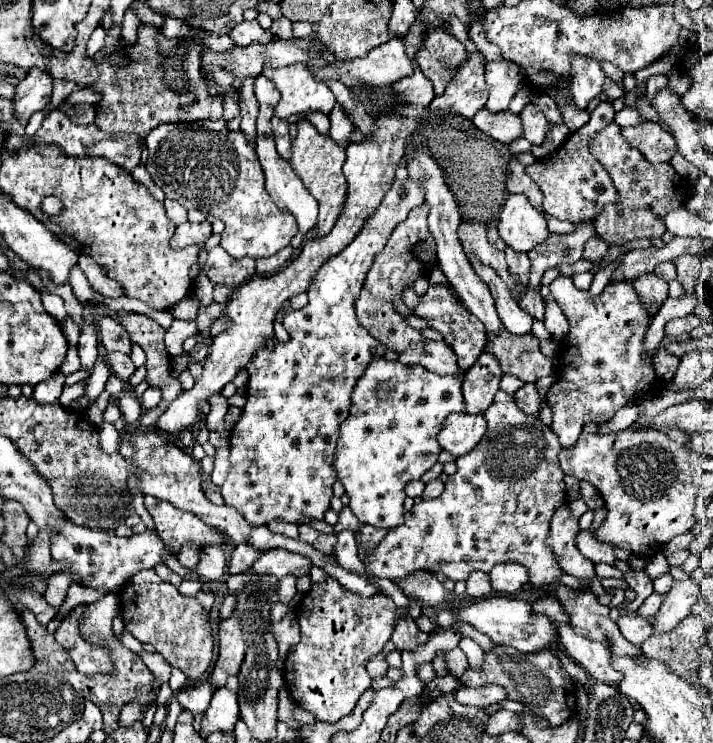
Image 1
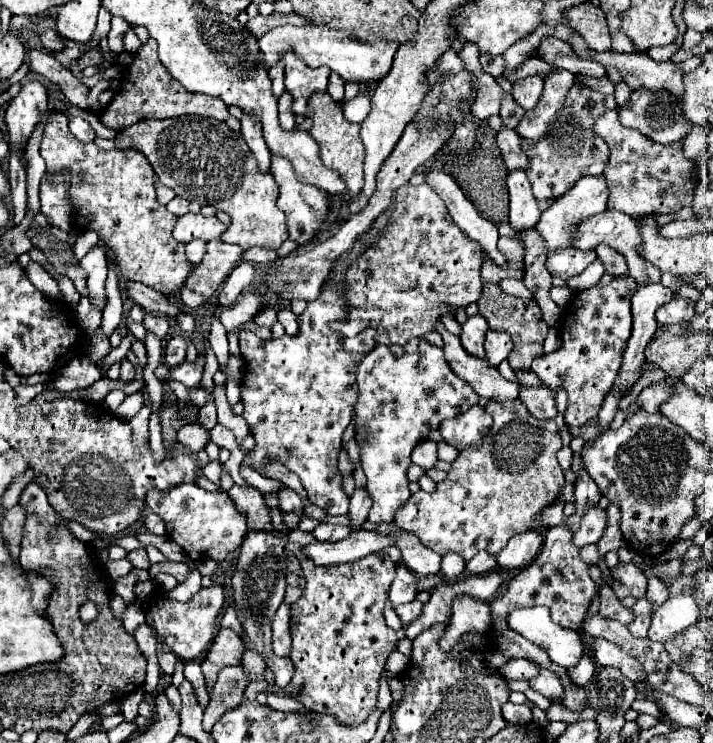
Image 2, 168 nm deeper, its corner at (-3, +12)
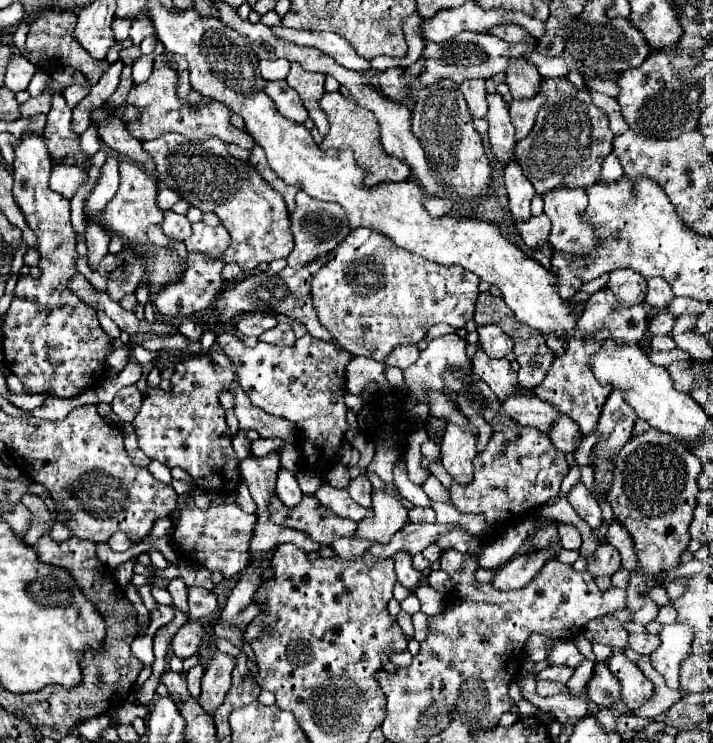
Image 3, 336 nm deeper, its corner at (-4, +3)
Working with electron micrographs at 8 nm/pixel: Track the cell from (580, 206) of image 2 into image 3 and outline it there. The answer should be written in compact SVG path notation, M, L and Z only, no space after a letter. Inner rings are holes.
M611 153L605 161L603 161L603 169L601 169L601 177L599 183L615 183L623 177L623 169L617 161L617 157Z

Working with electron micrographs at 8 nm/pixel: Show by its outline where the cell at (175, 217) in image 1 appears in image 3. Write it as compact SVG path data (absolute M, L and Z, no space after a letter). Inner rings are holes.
M165 211L165 219L163 219L161 229L167 237L177 239L177 241L183 241L185 237L191 235L189 219L185 215L177 215L175 211Z

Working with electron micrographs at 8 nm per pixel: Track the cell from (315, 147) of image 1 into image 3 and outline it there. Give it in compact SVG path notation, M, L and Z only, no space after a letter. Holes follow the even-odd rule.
M325 93L319 101L321 109L325 111L327 119L329 119L329 133L321 143L321 149L351 149L355 153L355 163L359 167L363 167L363 171L367 171L363 185L365 187L373 187L379 185L381 181L403 181L409 179L411 171L409 167L399 161L397 157L391 157L383 151L381 141L379 141L379 125L375 121L375 115L371 111L365 111L357 105L353 105L349 99L345 99L341 93Z

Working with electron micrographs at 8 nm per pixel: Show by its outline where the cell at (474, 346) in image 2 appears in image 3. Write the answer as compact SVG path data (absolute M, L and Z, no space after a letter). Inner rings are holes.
M479 347L473 355L473 373L477 373L477 377L481 377L491 387L497 399L515 393L517 375L513 373L511 363L507 359L491 359Z

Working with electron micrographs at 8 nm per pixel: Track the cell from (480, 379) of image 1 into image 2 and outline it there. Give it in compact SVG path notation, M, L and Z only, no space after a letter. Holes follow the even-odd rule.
M488 330L484 348L486 348L488 362L492 366L498 366L512 352L512 338L506 332L500 332L500 330Z

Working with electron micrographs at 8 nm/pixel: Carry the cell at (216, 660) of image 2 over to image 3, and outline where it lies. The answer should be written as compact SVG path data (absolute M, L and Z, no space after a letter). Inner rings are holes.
M215 649L209 665L205 667L203 685L201 685L201 697L199 705L213 715L215 709L223 703L225 693L231 687L231 673L235 669L235 659L219 649Z

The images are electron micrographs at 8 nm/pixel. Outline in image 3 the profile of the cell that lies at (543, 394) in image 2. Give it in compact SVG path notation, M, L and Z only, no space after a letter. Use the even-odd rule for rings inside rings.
M559 415L557 421L551 425L549 437L551 437L553 445L559 451L569 453L569 451L575 451L577 449L577 441L579 441L581 433L579 433L575 421L571 421L567 415Z

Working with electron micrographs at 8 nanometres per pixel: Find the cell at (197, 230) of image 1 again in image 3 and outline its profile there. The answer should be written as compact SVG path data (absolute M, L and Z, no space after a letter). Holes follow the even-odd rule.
M193 223L193 233L183 241L187 251L205 253L209 257L221 257L229 245L229 233L223 225L211 227L207 223Z

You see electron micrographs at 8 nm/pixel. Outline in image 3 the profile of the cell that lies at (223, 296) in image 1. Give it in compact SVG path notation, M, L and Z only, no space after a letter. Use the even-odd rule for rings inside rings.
M247 313L247 315L241 315L239 321L237 321L237 329L243 333L243 335L255 335L259 337L261 333L273 329L277 325L277 317L275 315L263 315L263 313Z

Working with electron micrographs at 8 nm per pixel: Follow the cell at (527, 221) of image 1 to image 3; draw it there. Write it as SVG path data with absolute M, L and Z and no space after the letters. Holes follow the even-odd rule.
M517 161L505 167L505 189L509 195L509 209L515 221L527 221L531 217L531 199L535 197L533 185L523 175Z

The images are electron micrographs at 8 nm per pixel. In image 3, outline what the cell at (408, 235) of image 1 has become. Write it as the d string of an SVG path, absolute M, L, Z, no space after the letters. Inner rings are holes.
M359 227L329 253L329 261L313 279L311 287L313 305L321 325L335 337L335 341L353 355L363 355L375 361L385 361L397 345L417 345L427 329L437 323L447 323L455 329L465 327L475 313L475 301L479 297L479 277L459 267L445 267L425 257L409 253L397 247L387 235Z

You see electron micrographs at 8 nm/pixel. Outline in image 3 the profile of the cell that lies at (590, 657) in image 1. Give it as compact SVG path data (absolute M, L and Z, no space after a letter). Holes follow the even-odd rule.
M613 653L607 659L607 667L621 681L621 697L629 711L639 709L643 701L647 701L653 695L653 683L623 653Z

